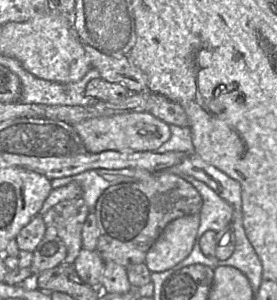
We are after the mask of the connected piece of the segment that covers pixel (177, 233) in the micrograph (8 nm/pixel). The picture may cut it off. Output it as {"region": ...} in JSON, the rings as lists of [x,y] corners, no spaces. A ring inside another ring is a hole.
{"region":[[[200,213],[170,222],[148,250],[144,264],[149,271],[172,269],[192,251],[200,224]]]}

